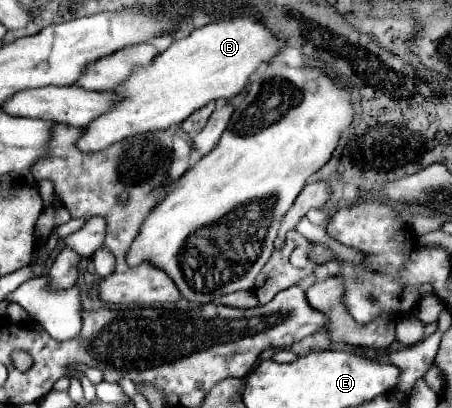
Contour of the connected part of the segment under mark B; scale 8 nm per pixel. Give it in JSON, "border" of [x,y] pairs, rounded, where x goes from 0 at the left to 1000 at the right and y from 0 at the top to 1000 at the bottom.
{"border":[[[524,39],[436,69],[414,93],[387,98],[330,162],[299,167],[290,191],[254,221],[268,235],[259,260],[206,294],[170,358],[188,373],[210,373],[299,328],[369,319],[400,304],[454,255],[489,240],[507,245],[538,225],[555,181],[608,142],[626,113],[631,98],[617,98],[560,39]]]}

